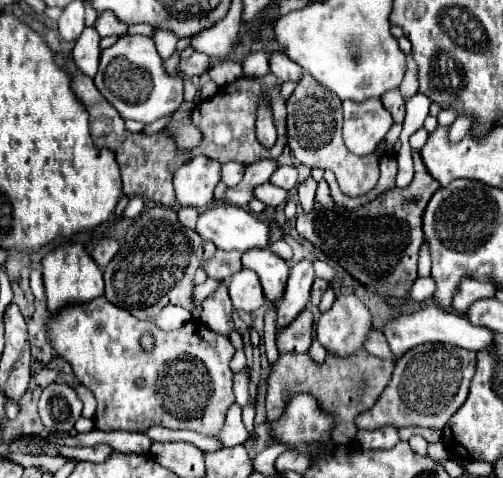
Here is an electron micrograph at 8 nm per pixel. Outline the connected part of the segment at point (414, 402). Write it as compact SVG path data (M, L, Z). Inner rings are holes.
M425 343L407 351L395 365L395 373L387 389L381 393L375 407L355 417L357 429L377 429L383 425L395 427L435 427L443 429L449 417L465 403L469 383L475 373L475 353L447 343Z

